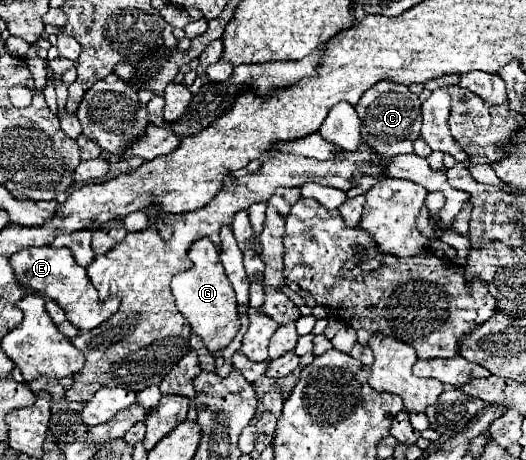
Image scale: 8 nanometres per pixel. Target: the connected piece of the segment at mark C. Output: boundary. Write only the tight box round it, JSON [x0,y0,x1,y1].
[362,81,422,157]

